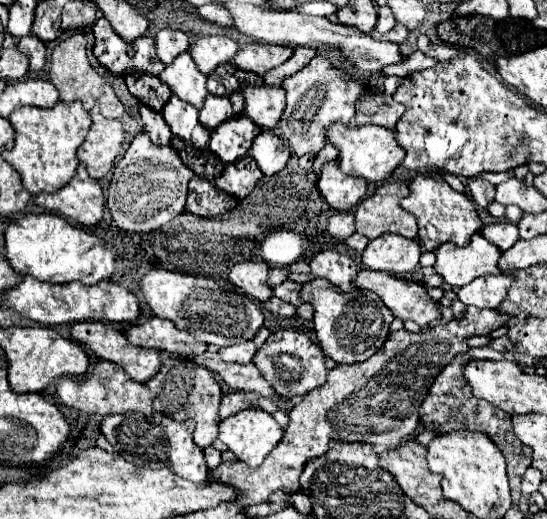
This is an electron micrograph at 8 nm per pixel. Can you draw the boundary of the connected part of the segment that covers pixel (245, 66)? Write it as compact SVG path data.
M244 44L234 60L230 64L234 64L238 70L244 72L254 72L258 76L264 76L268 70L284 64L290 56L292 56L292 48L280 48L280 46L260 46L260 44Z

